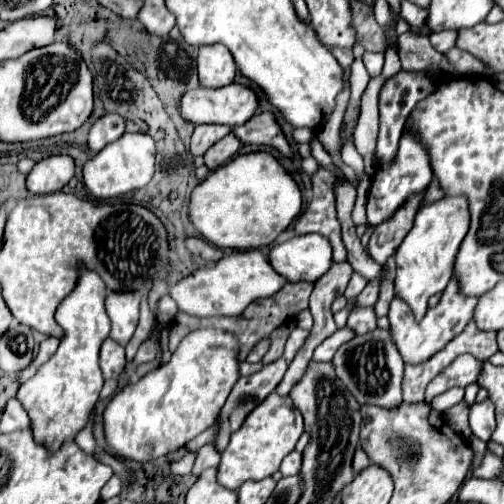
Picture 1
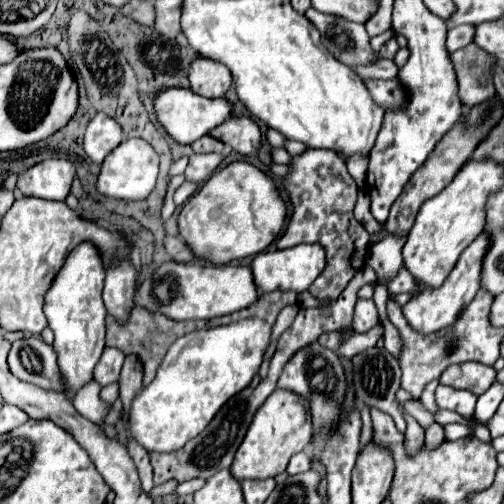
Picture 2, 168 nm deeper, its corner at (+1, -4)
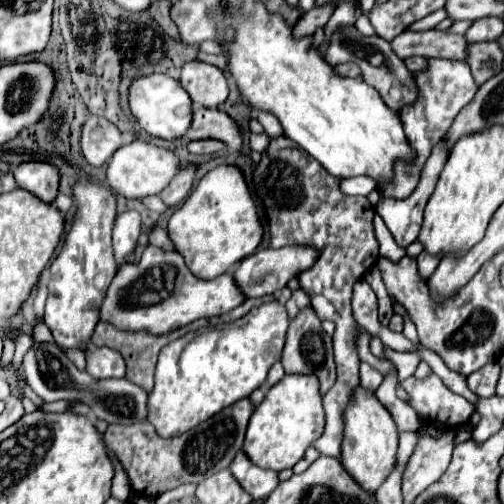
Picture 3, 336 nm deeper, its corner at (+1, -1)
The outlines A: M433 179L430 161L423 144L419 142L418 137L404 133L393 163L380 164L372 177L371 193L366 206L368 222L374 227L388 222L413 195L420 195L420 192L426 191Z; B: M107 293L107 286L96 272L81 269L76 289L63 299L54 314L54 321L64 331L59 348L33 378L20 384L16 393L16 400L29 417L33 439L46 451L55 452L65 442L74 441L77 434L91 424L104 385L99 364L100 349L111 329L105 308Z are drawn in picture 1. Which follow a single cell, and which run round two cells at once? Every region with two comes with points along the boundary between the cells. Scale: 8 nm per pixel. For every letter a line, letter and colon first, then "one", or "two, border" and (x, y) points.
A: one
B: one

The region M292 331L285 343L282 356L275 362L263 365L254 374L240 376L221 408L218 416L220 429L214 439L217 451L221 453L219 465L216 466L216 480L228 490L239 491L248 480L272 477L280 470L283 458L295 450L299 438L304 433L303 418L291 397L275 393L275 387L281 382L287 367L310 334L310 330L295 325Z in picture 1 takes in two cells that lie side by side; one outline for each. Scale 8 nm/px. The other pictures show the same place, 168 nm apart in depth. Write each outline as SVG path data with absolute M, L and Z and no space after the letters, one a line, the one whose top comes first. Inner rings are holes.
M293 325L292 331L291 336L289 336L289 339L287 339L287 342L285 343L284 352L278 360L263 365L263 367L254 374L240 376L240 378L237 379L237 383L231 388L231 393L229 393L229 397L227 398L225 405L223 405L223 408L221 408L221 412L218 416L220 429L218 436L214 439L214 444L216 444L219 453L224 451L227 445L229 445L231 435L241 428L247 415L250 414L257 405L261 404L271 392L275 391L275 387L281 382L285 371L287 371L287 367L291 364L297 351L301 349L301 345L305 343L305 340L310 334L310 330L305 330L304 328L299 328L299 326L295 325Z
M271 392L247 415L239 430L231 435L229 445L221 451L219 465L216 466L216 480L228 490L239 491L248 480L263 480L280 470L283 458L295 450L304 433L304 421L295 408L291 397L279 396Z

